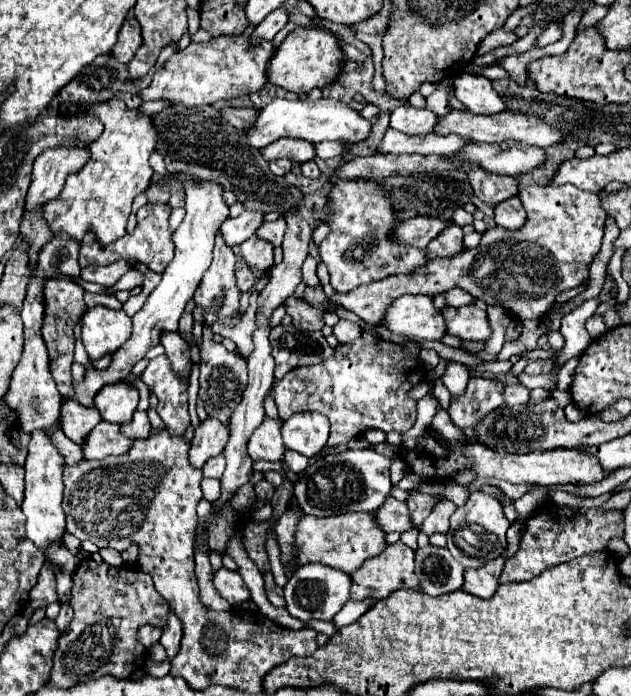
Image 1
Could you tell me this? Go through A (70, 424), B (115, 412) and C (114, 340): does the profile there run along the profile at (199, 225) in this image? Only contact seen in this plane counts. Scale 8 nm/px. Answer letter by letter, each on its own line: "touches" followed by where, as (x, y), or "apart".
A: touches (81, 403)
B: touches (104, 386)
C: touches (127, 339)

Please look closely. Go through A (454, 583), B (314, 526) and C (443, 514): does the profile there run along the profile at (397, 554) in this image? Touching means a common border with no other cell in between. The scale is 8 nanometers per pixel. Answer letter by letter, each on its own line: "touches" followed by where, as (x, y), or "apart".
A: touches (416, 571)
B: touches (368, 558)
C: apart

